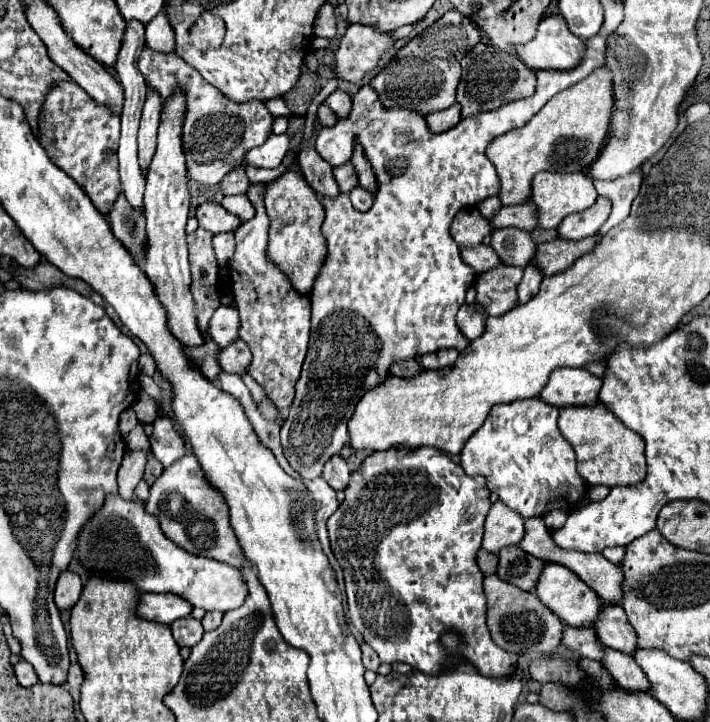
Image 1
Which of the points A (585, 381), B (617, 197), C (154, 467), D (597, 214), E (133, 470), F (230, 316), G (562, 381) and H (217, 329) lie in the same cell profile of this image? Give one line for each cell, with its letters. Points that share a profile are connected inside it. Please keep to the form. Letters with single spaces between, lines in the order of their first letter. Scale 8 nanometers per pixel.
A G
B
C
D
E
F H

